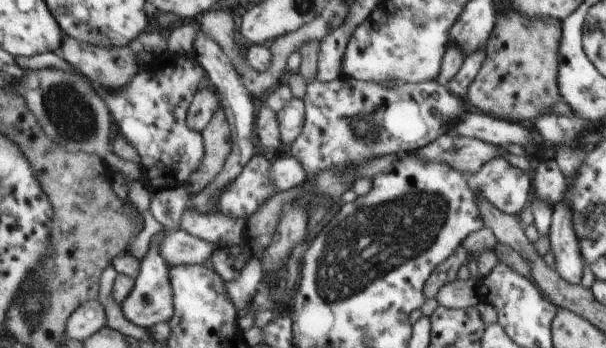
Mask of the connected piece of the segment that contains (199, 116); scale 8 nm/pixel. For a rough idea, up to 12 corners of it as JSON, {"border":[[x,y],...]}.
{"border":[[214,85],[198,89],[186,123],[201,131],[221,106]]}

